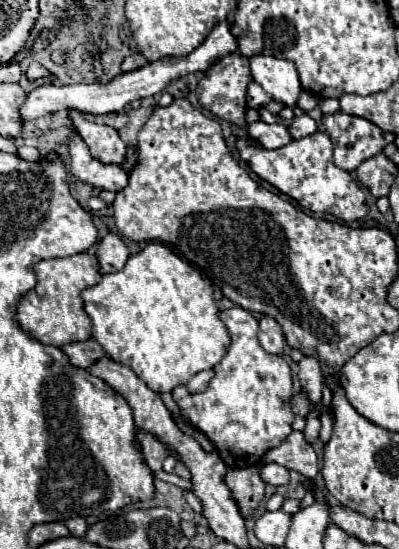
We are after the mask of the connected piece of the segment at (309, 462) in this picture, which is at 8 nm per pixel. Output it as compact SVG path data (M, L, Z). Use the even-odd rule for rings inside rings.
M292 432L282 446L268 450L262 458L264 463L275 462L294 470L313 480L320 468L318 458L312 444L304 438L302 432Z

